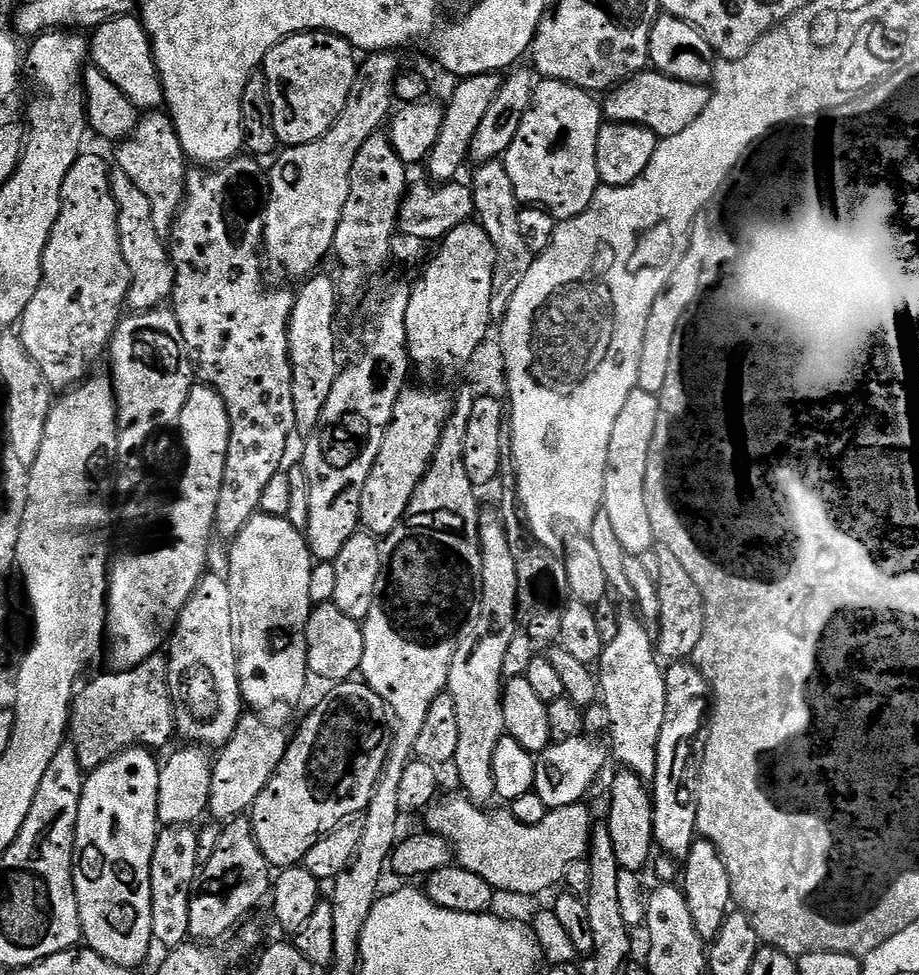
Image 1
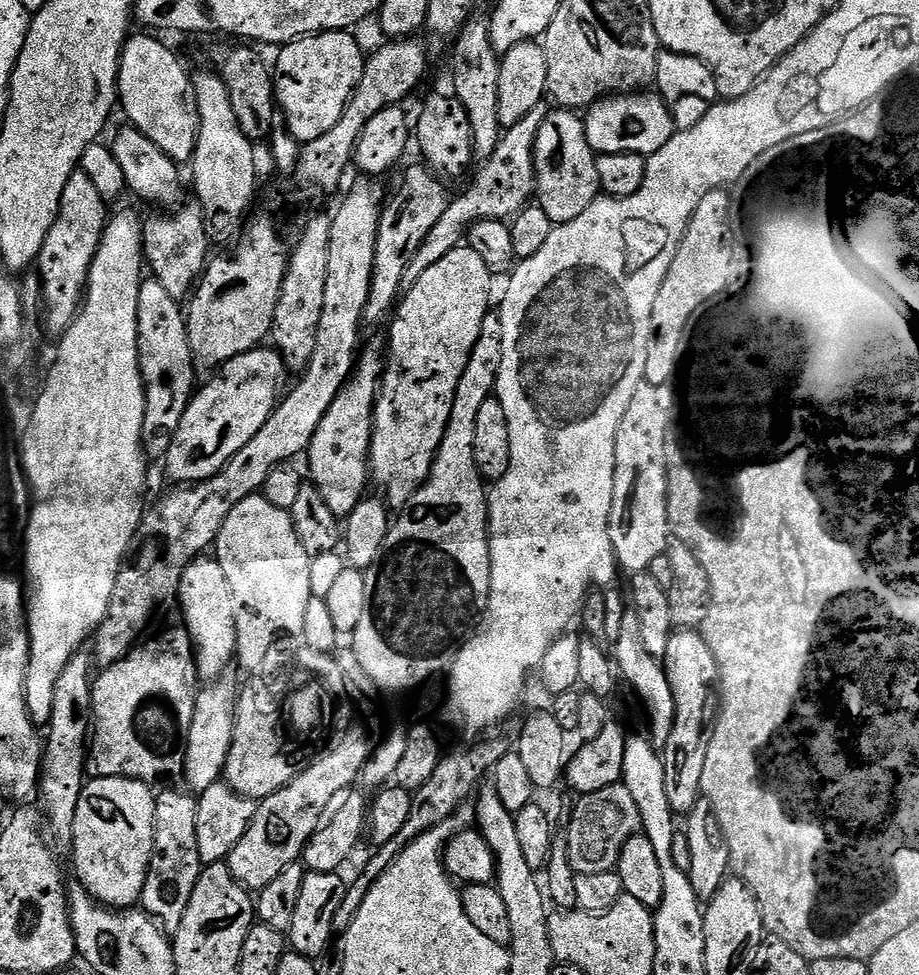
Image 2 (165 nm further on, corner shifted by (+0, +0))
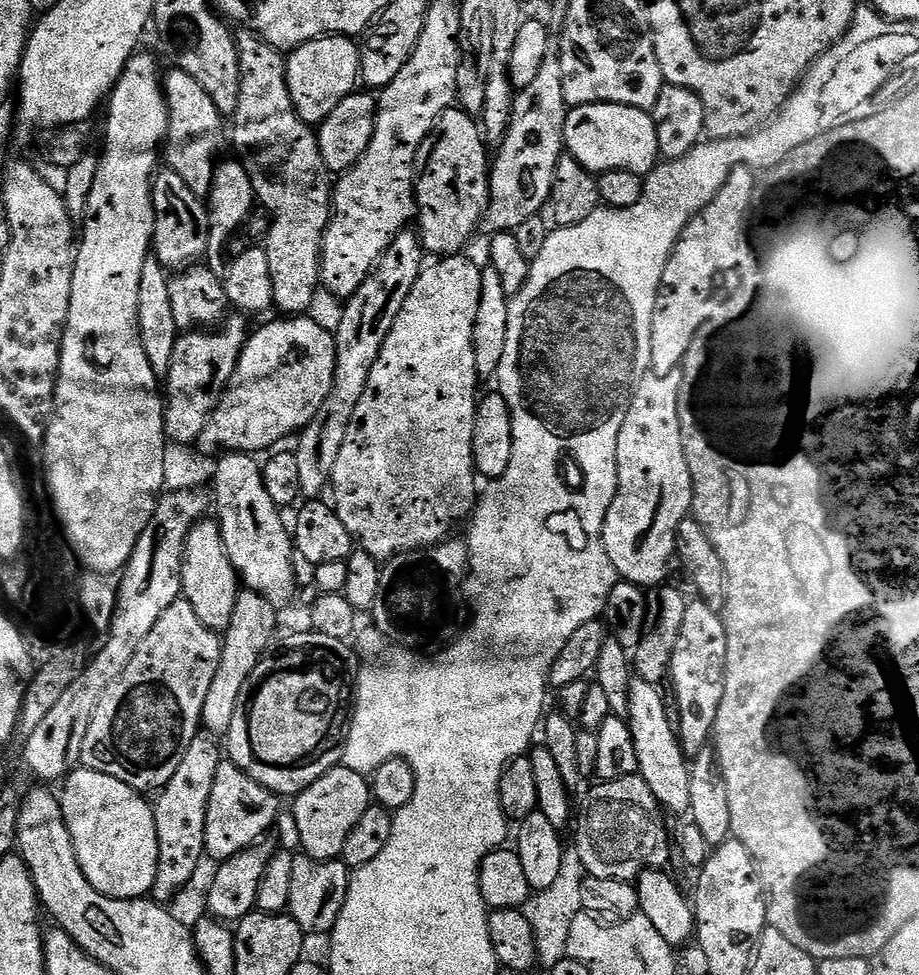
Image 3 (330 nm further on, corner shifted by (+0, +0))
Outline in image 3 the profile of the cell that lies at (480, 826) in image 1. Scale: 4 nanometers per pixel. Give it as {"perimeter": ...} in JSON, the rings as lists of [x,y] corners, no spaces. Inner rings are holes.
{"perimeter":[[[640,775],[627,776],[626,778],[618,778],[617,780],[605,780],[603,782],[596,782],[596,785],[589,790],[584,796],[584,801],[579,801],[578,815],[574,820],[574,829],[576,828],[576,840],[574,840],[574,846],[578,850],[580,858],[582,858],[582,864],[585,867],[587,875],[594,878],[614,878],[615,880],[627,880],[629,882],[636,881],[637,878],[644,872],[649,870],[664,870],[669,866],[668,859],[671,858],[672,852],[674,856],[674,840],[668,837],[668,824],[664,821],[666,817],[665,809],[661,808],[660,804],[654,798],[654,794],[650,790],[650,786],[646,786],[646,782],[640,777]]]}

